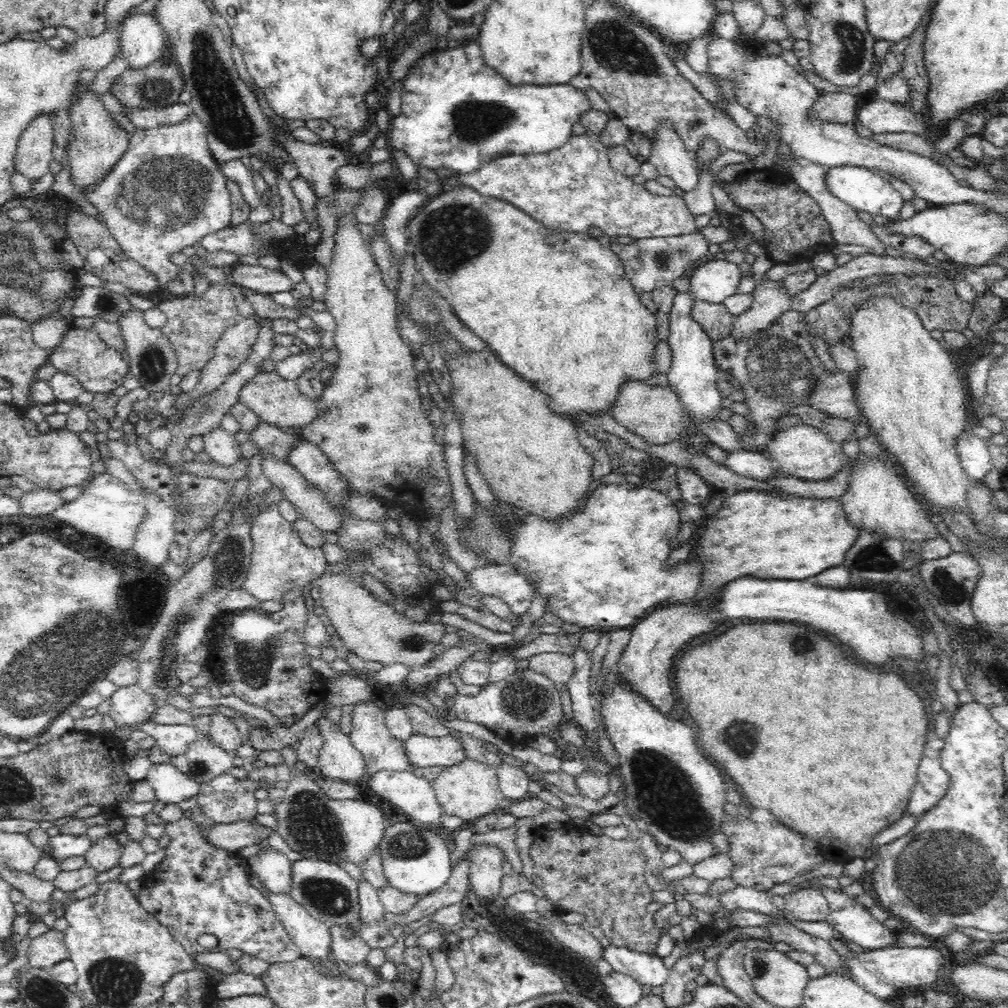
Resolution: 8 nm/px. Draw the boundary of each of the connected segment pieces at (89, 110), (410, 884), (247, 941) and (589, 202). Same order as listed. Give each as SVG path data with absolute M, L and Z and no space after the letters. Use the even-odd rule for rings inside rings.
M90 89L77 95L73 93L67 110L71 118L68 147L71 181L77 188L90 190L90 188L96 188L108 176L108 172L112 172L112 168L120 162L120 158L126 154L130 135L104 107L102 95Z
M398 822L385 830L379 844L384 876L388 886L400 889L403 894L424 896L444 886L451 876L452 862L446 842L438 834L410 822Z
M182 816L178 821L165 822L164 826L171 841L165 848L163 860L148 874L146 886L141 890L138 900L146 911L155 915L156 920L170 931L176 943L180 943L188 954L201 953L207 949L198 944L198 936L212 934L218 939L218 944L211 948L212 951L231 952L238 949L264 960L269 965L294 962L302 957L302 953L274 912L273 905L250 883L252 872L248 868L246 858L240 858L238 852L228 851L210 843L208 832L198 828L191 817Z
M589 131L572 135L561 148L548 153L496 158L449 184L470 187L486 198L502 198L534 220L570 233L588 233L590 226L598 226L610 237L643 239L700 231L682 197L650 194L634 178L613 170L600 134Z

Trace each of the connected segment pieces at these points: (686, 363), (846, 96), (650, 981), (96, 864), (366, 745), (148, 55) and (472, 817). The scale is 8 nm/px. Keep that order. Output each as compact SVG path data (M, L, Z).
M677 291L672 310L669 312L667 341L671 348L672 360L670 370L667 372L668 387L678 395L684 411L689 413L691 420L719 420L723 398L716 387L719 376L712 350L713 340L706 334L704 327L690 317L694 300L692 292Z
M846 92L822 93L809 110L809 118L824 122L850 124L857 121L862 98Z
M610 944L602 949L601 958L609 962L614 971L638 979L642 986L662 987L669 977L669 969L658 955L637 953Z
M116 833L98 839L84 854L85 864L96 869L98 874L117 866L124 850L124 845L118 840Z
M375 699L369 702L358 702L353 709L353 727L349 734L352 744L362 754L366 762L366 773L374 775L381 771L412 772L418 773L411 768L406 755L405 741L392 737L385 723L384 707Z
M150 13L130 15L120 25L120 50L134 70L159 59L166 40L164 29Z
M465 759L455 766L444 767L432 782L438 803L442 805L444 814L458 816L467 824L472 824L480 816L492 814L502 809L505 799L499 790L499 780L492 766Z

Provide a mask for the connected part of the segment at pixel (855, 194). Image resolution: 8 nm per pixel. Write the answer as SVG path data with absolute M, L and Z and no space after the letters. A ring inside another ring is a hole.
M840 166L829 168L826 172L826 185L830 193L840 198L845 204L852 206L856 212L864 211L872 216L885 216L889 220L900 221L900 211L904 205L904 199L892 186L890 181L882 176L874 174L873 170L862 166Z

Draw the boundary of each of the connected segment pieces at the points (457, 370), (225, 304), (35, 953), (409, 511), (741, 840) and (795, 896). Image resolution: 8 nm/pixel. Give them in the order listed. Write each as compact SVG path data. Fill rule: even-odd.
M468 350L466 354L450 354L446 359L445 364L452 377L452 394L447 402L457 410L461 420L463 451L476 457L478 471L488 481L494 495L500 501L544 520L558 520L572 510L580 511L584 500L595 487L595 481L592 481L594 458L580 443L576 423L553 413L548 407L548 395L500 362L490 350Z
M230 283L210 284L207 292L199 299L196 299L194 294L178 297L164 287L146 294L139 292L137 295L153 301L166 315L167 321L161 329L176 351L178 366L175 373L181 378L187 372L204 368L214 356L215 348L224 331L242 318L234 303Z
M51 929L30 941L27 949L28 966L49 969L60 961L69 958L69 952L63 939L64 933Z
M353 212L345 213L340 215L334 228L334 248L332 252L332 262L329 267L328 276L328 291L326 292L325 299L323 300L326 305L327 311L334 317L334 322L336 323L336 328L334 331L333 340L335 346L339 352L339 360L335 363L336 369L333 372L332 378L330 378L329 383L325 385L322 394L317 400L318 416L312 424L308 424L306 428L299 430L299 433L308 442L315 444L320 447L320 450L324 453L324 456L328 459L328 462L335 467L335 469L341 474L341 477L347 482L347 490L349 494L363 494L364 496L375 496L380 497L382 503L390 510L390 508L402 508L402 514L410 515L416 521L416 526L418 526L418 521L420 523L426 519L426 516L431 514L437 514L440 516L443 513L444 508L450 504L453 500L453 494L451 489L451 482L448 474L448 463L446 463L445 450L442 445L440 445L434 439L435 428L428 418L427 403L423 400L423 386L421 383L421 371L422 367L414 362L414 357L412 357L412 352L410 348L401 338L399 333L399 325L397 324L397 303L396 298L390 289L384 285L384 277L380 277L380 271L378 271L378 266L375 263L375 258L372 256L371 250L369 249L369 244L367 244L368 236L363 234L357 227L358 221L354 219Z
M752 808L750 819L726 816L720 832L728 837L729 849L726 855L732 859L734 868L730 877L737 885L767 891L775 884L788 882L794 876L801 875L804 870L816 868L824 862L818 852L818 843L802 833L776 820L774 815L762 808Z
M805 887L794 890L785 896L783 912L791 914L796 920L820 922L828 916L829 903L818 887Z

